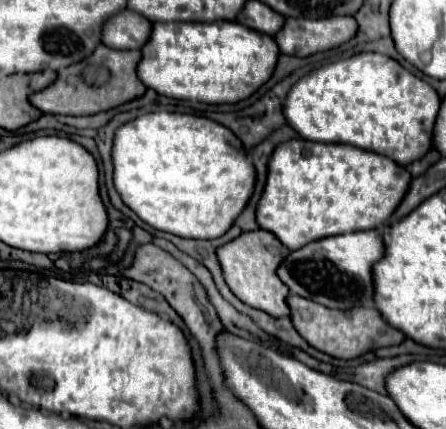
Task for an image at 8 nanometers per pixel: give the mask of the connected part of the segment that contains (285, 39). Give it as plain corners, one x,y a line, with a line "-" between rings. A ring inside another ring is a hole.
352,16
332,18
284,18
284,26
274,34
282,54
310,56
334,48
356,34
356,20

